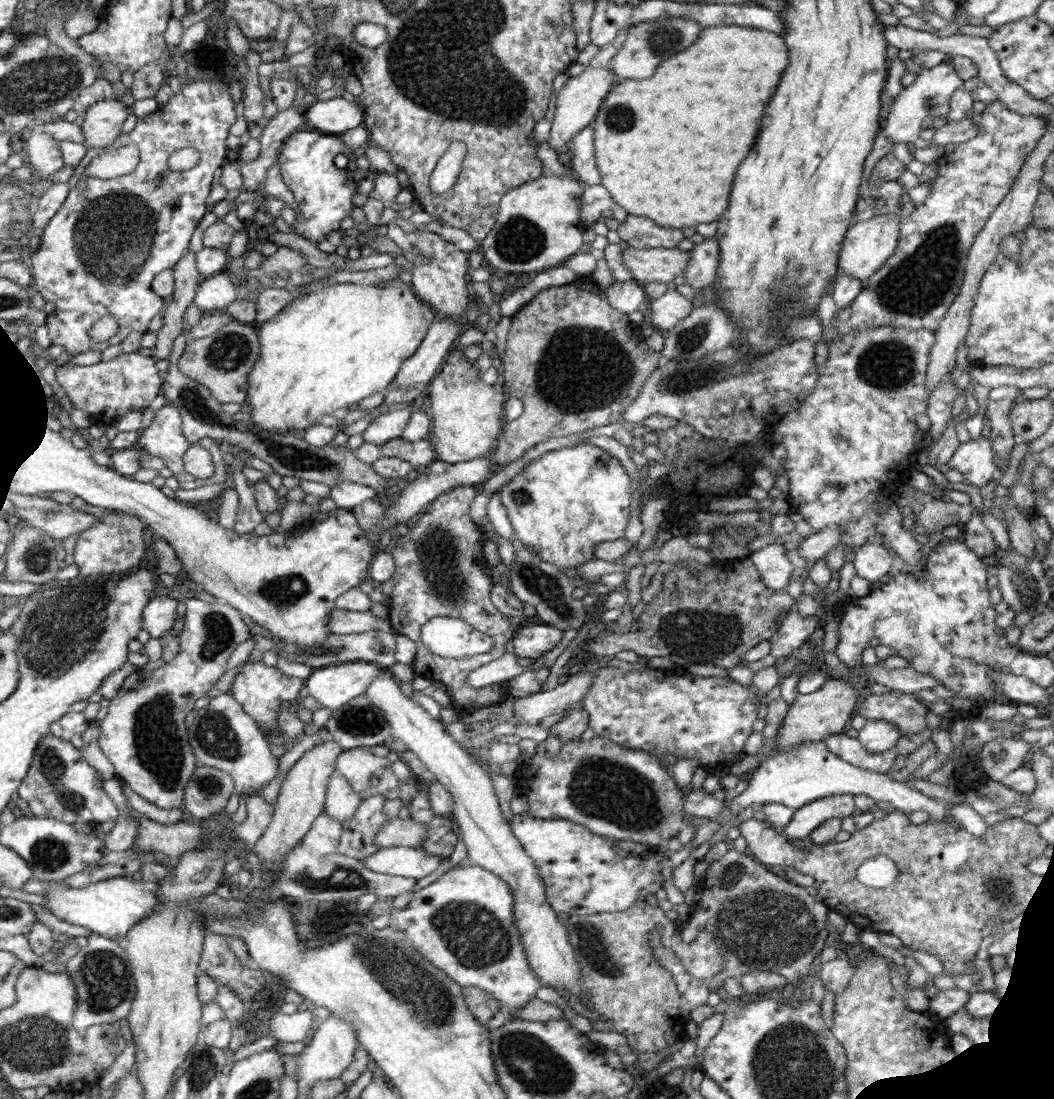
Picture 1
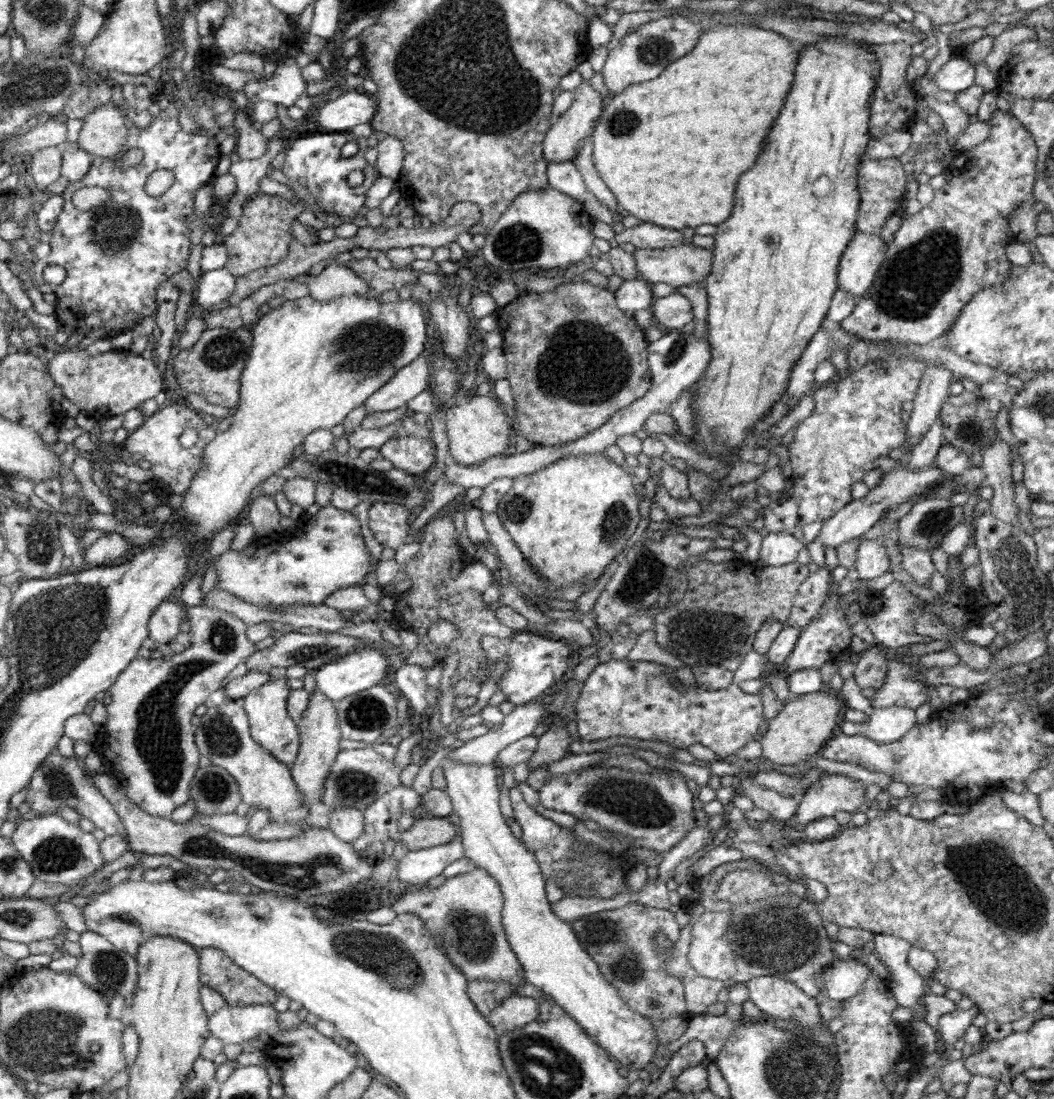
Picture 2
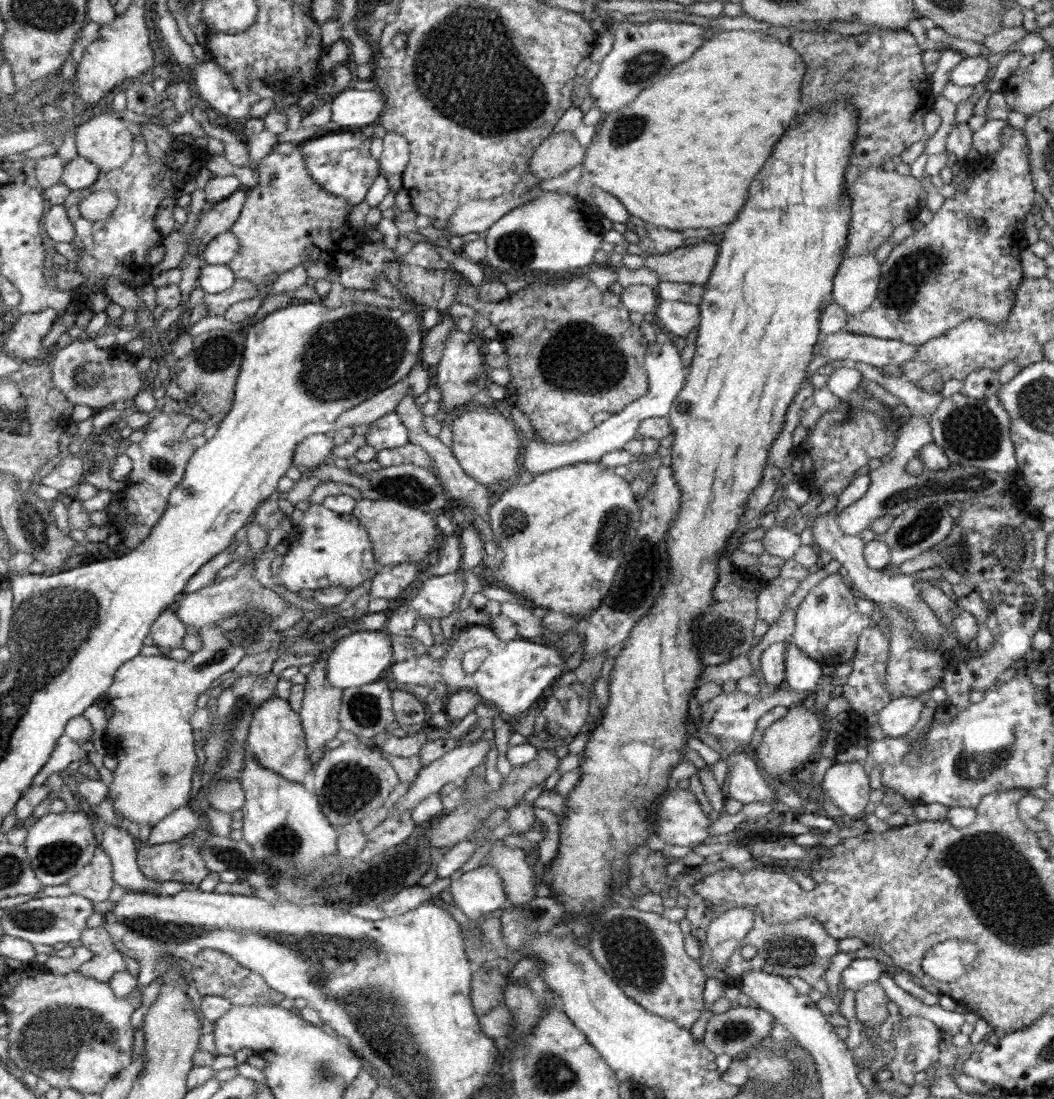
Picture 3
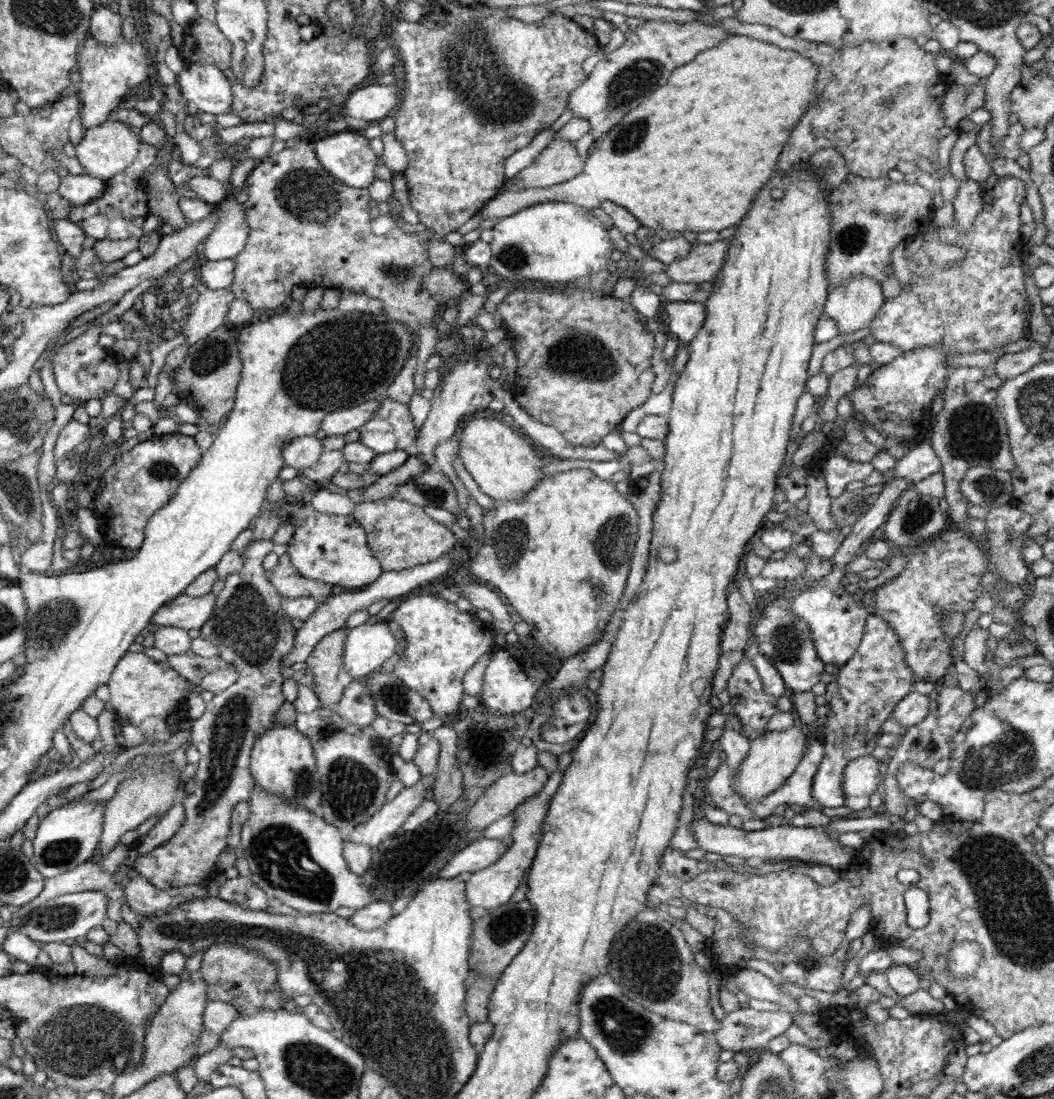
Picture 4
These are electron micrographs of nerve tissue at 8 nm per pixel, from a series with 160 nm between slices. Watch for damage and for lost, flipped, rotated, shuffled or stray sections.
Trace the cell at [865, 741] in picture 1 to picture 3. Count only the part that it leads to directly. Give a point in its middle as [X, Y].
[900, 716]

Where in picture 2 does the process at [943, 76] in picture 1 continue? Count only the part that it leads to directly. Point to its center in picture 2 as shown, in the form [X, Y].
[958, 75]

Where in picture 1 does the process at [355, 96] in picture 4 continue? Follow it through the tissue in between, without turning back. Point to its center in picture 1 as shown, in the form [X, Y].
[336, 117]

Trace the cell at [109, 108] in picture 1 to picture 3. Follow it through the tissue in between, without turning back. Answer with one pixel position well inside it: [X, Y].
[104, 140]

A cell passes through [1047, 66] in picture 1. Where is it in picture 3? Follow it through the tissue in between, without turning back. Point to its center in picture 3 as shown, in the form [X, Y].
[1034, 88]

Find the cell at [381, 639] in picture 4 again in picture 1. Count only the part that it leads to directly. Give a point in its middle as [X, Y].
[332, 685]

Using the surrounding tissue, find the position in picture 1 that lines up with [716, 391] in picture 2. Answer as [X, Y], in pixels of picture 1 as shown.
[716, 391]

